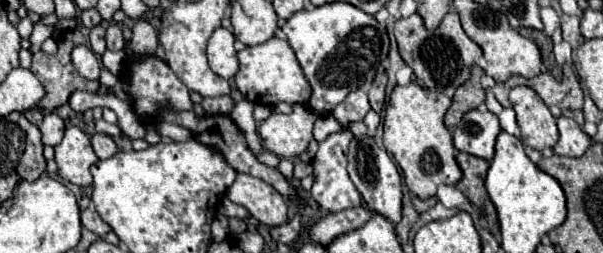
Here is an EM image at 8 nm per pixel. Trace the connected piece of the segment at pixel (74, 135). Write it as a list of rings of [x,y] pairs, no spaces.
[[[69,125],[63,141],[55,149],[55,155],[57,155],[57,167],[59,167],[57,173],[61,175],[61,179],[71,181],[79,187],[91,185],[89,167],[97,163],[97,155],[91,147],[89,137],[83,131]]]

